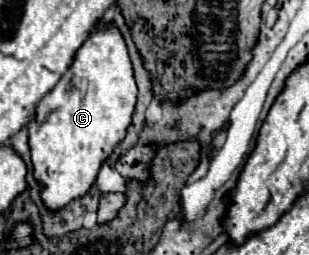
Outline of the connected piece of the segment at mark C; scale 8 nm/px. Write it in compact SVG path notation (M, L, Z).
M98 21L62 79L38 101L34 119L28 123L34 177L44 185L42 199L48 209L62 209L92 187L102 161L126 135L136 93L134 71L122 33L116 25Z

